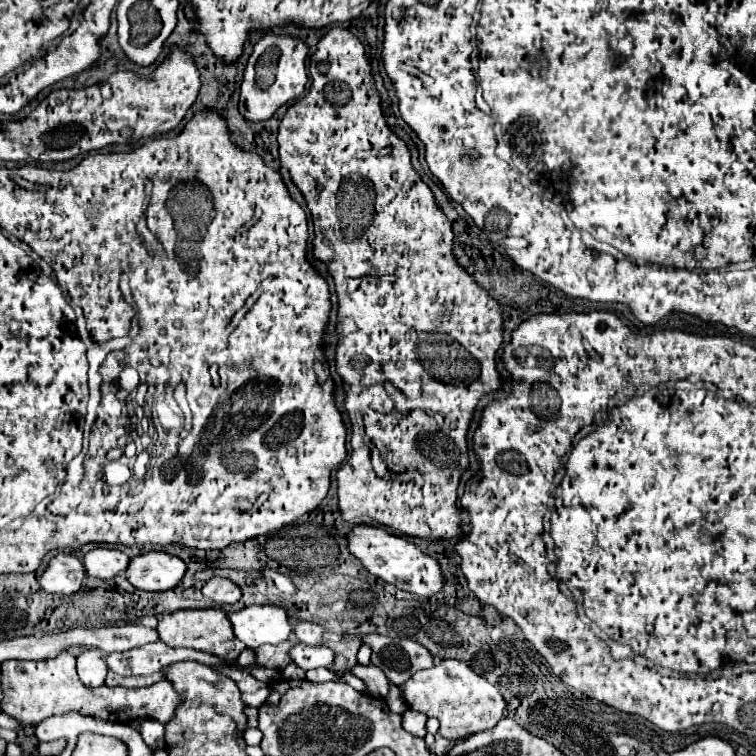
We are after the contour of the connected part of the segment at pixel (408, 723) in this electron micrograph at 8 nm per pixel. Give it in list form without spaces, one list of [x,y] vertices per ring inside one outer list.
[[[408,708],[402,715],[402,726],[407,732],[424,738],[427,734],[427,719],[428,717],[426,715]]]

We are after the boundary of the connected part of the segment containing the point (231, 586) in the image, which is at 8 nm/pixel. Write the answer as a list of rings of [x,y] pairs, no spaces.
[[[211,577],[203,587],[203,595],[215,603],[235,603],[241,599],[241,589],[231,579]]]

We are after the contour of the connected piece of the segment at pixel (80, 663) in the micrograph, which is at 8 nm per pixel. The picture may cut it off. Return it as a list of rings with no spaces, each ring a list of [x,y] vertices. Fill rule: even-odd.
[[[87,649],[77,657],[77,673],[83,685],[87,687],[101,687],[107,675],[107,665],[105,665],[105,655],[99,649]]]

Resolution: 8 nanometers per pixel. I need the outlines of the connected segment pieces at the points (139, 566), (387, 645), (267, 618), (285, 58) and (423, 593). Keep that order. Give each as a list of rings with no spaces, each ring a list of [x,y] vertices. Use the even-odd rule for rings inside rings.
[[[149,551],[129,561],[125,577],[141,591],[167,591],[179,585],[185,569],[187,567],[179,557],[165,551]]]
[[[369,633],[361,637],[361,645],[371,647],[371,663],[377,665],[393,685],[403,685],[413,673],[433,667],[433,655],[423,645],[407,637],[393,639]]]
[[[249,605],[229,615],[235,637],[247,647],[287,641],[293,633],[293,623],[281,605]]]
[[[265,35],[263,39],[259,39],[253,47],[253,53],[249,57],[249,63],[245,67],[245,75],[243,75],[243,83],[241,83],[241,109],[243,109],[243,101],[245,101],[245,109],[247,113],[243,113],[245,119],[249,121],[265,121],[269,119],[283,103],[293,101],[295,97],[299,97],[305,91],[307,85],[307,69],[305,69],[305,59],[307,59],[307,45],[305,41],[301,41],[299,37],[293,35]],[[259,59],[277,59],[277,71],[275,71],[275,83],[261,89],[257,85],[255,79],[255,65]]]
[[[355,525],[347,533],[347,549],[349,553],[363,563],[363,567],[373,573],[375,577],[383,579],[385,583],[393,583],[395,587],[415,593],[419,597],[427,597],[437,593],[443,587],[443,575],[439,569],[439,563],[425,555],[421,549],[417,549],[411,541],[391,535],[381,527],[371,527],[371,525]]]

